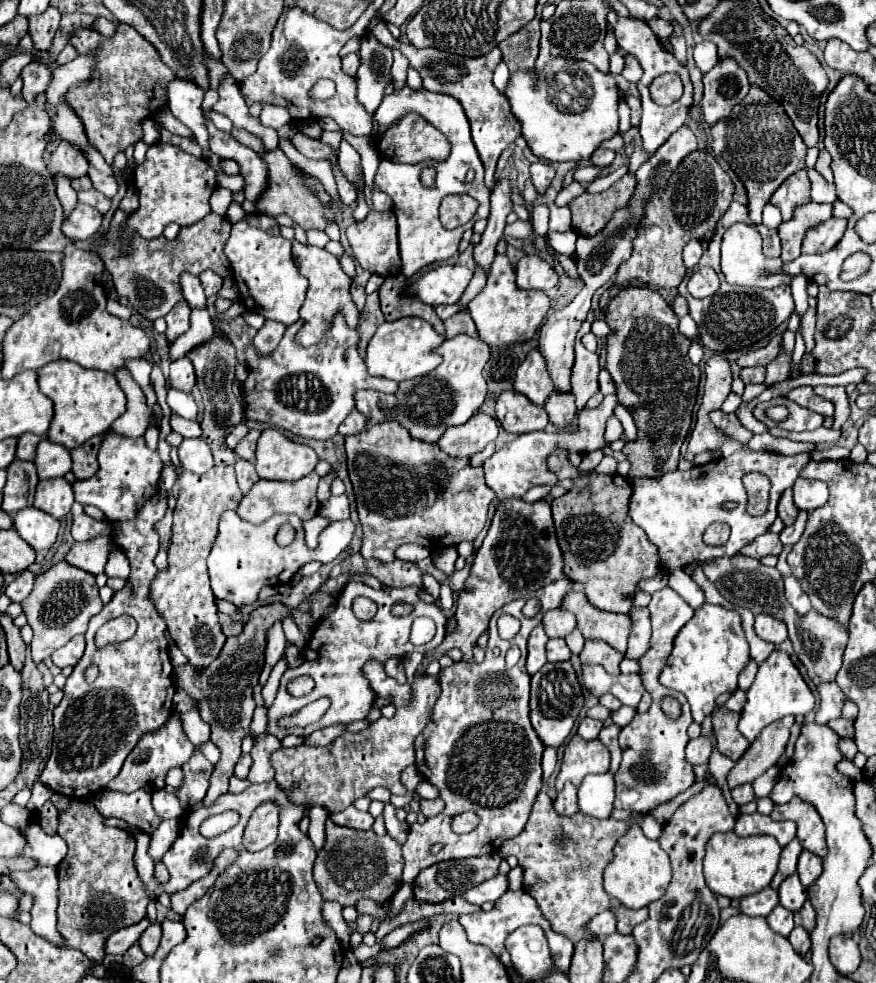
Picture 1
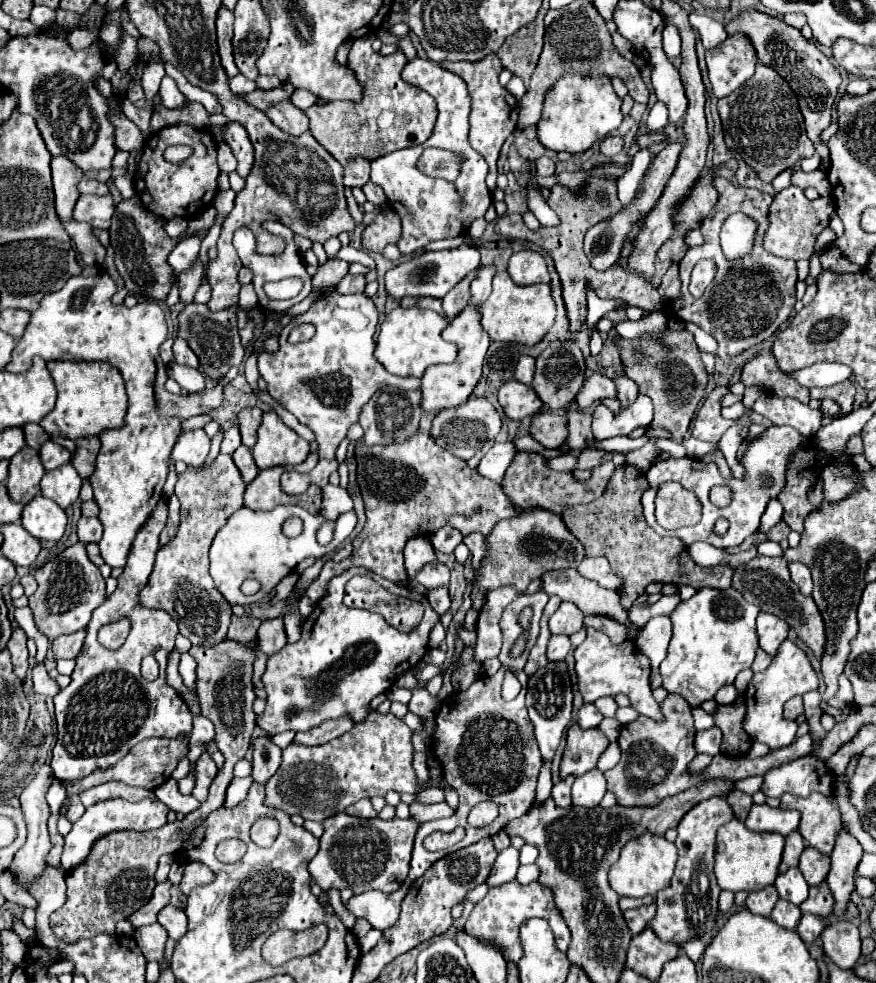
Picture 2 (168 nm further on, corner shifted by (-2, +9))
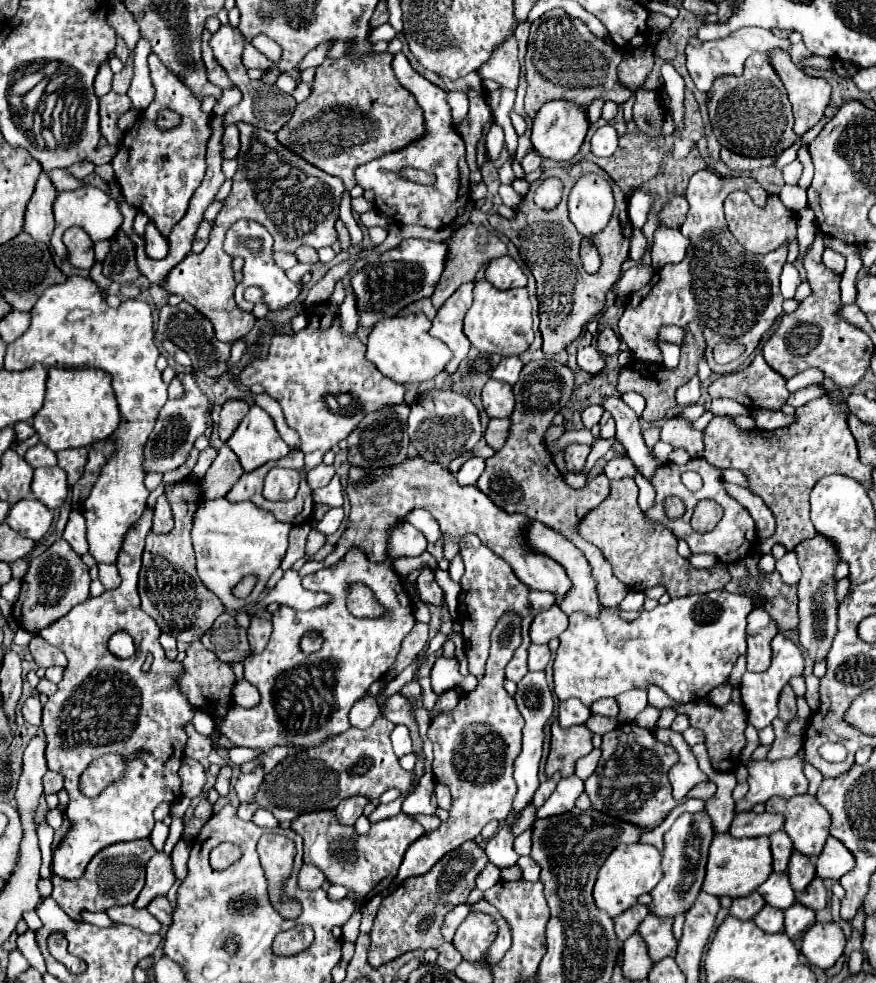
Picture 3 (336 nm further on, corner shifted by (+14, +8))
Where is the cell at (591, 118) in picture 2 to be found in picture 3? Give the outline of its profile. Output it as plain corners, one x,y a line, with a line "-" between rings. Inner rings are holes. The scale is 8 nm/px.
554,99
554,101
548,101
546,105
542,105
534,117
532,145
546,159
568,161
580,151
580,145
588,133
588,127
590,127
590,121
588,121
588,111
584,107
576,105
574,101

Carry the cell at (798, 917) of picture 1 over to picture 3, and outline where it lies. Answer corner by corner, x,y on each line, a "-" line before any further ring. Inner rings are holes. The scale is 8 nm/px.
816,877
816,879
808,885
808,889
796,893
796,901
798,901
800,905
806,905
808,909
814,909
814,911
824,909
826,903
828,903
828,893
826,893
826,887
824,887
822,879

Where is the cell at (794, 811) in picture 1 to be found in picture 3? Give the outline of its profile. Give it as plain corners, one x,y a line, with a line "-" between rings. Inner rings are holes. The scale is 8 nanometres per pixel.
796,795
790,799
772,797
766,801
766,811
786,817
784,831
790,835
794,849
806,857
818,857
828,835
830,815
814,795

